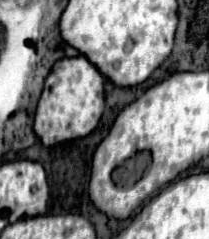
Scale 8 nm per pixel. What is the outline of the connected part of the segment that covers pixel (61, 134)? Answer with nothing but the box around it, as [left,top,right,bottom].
[35,56,105,146]

